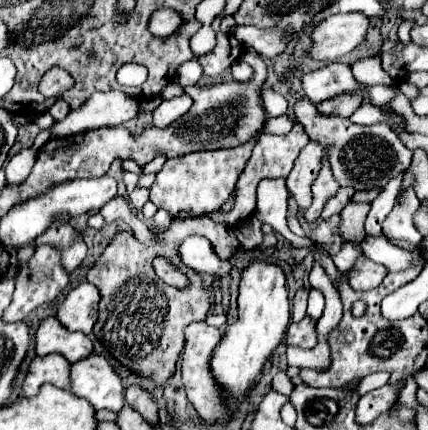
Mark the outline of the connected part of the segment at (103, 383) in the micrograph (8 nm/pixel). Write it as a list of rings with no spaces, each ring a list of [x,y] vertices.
[[[92,353],[92,355],[72,363],[72,367],[70,367],[70,391],[76,397],[86,399],[94,409],[120,411],[124,407],[124,387],[120,385],[120,377],[102,355]]]

